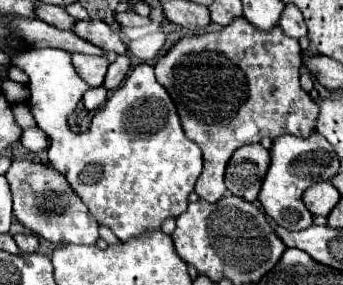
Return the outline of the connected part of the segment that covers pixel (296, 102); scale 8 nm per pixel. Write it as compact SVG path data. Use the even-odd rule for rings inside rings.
M243 16L235 18L219 32L183 36L163 58L159 58L159 62L155 64L155 76L171 94L187 138L193 140L203 152L203 172L195 184L195 192L199 198L217 202L225 194L225 166L237 148L245 144L257 144L265 136L269 136L271 140L283 134L309 136L309 132L315 130L317 104L299 86L301 66L301 46L295 38L285 36L279 26L271 30L259 30Z

